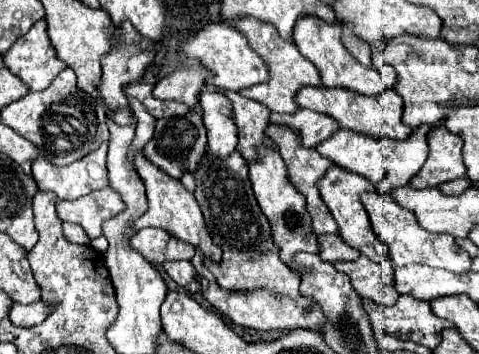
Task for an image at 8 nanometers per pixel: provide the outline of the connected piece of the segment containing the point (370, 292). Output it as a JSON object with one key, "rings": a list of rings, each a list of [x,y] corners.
{"rings":[[[359,256],[355,262],[335,262],[337,270],[351,278],[351,286],[361,298],[373,298],[379,306],[393,306],[399,298],[393,286],[393,266],[389,262],[371,262]]]}

